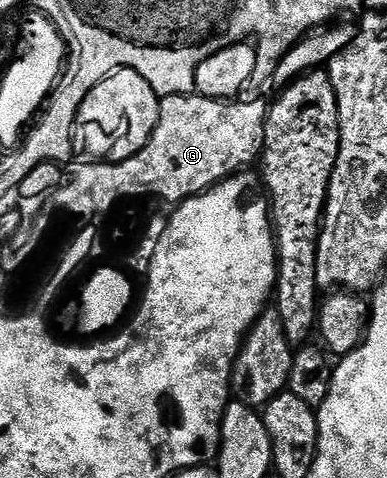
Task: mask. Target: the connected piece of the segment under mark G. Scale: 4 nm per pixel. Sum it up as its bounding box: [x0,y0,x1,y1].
[57,93,267,215]

